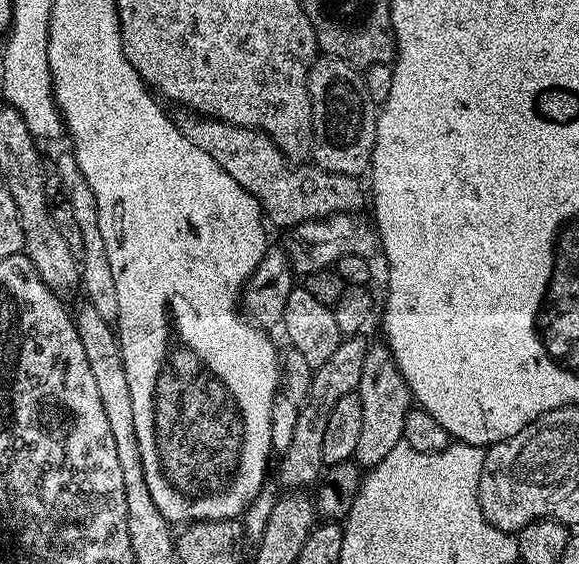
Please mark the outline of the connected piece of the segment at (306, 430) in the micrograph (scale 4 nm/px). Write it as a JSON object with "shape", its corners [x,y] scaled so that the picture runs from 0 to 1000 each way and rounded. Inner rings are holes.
{"shape":[[[625,592],[594,599],[591,608],[582,612],[582,619],[577,621],[575,633],[561,647],[554,647],[541,658],[534,704],[516,722],[516,738],[513,739],[513,754],[506,759],[503,787],[499,787],[499,796],[492,796],[492,803],[480,816],[482,849],[496,862],[492,865],[530,867],[539,860],[549,858],[561,833],[561,823],[554,810],[554,794],[561,775],[561,754],[568,746],[568,732],[575,732],[575,718],[582,718],[582,711],[589,711],[589,704],[608,699],[618,688],[620,677],[623,676],[623,654],[630,649],[630,626],[637,613],[636,603],[630,605],[627,599],[629,596]]]}

